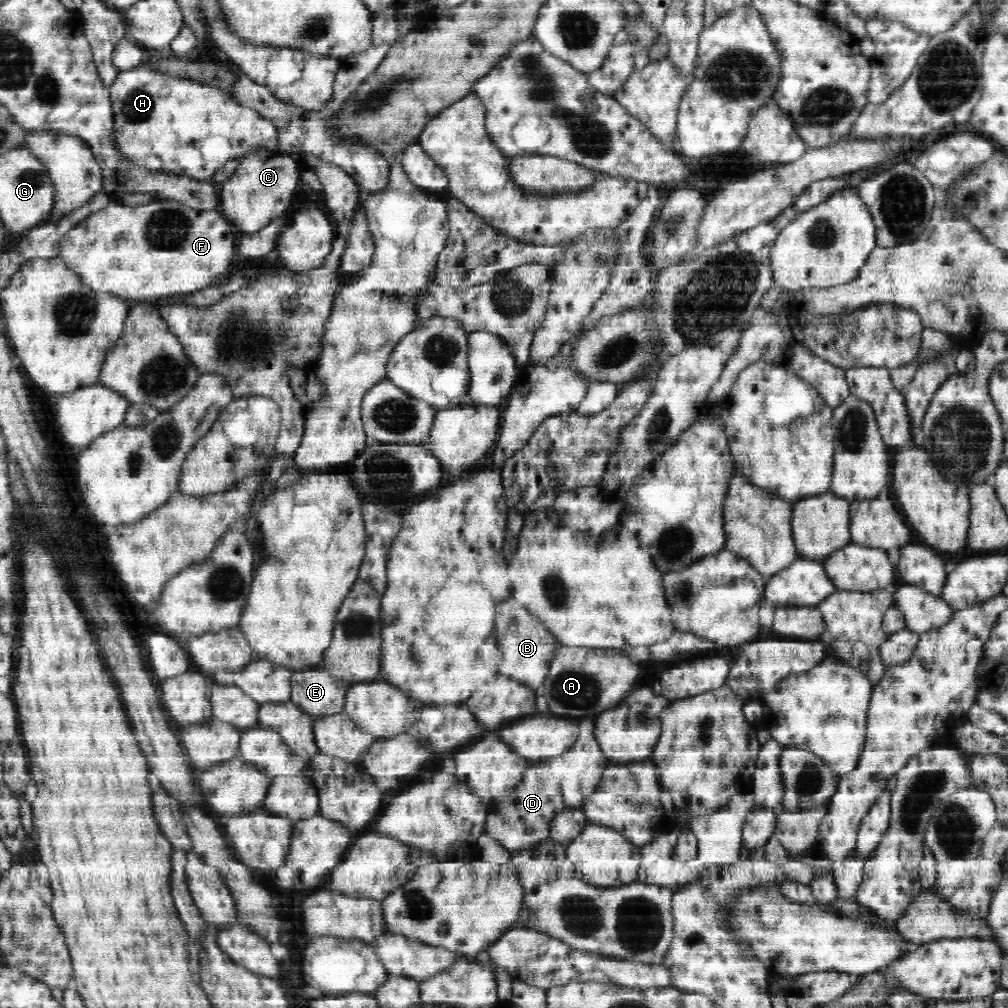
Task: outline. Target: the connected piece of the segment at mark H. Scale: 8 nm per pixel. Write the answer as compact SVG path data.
M140 64L140 66L130 70L119 71L117 77L109 86L109 92L114 111L114 144L116 148L118 148L119 154L122 154L123 158L130 160L130 162L150 169L151 171L182 174L194 180L210 181L214 174L220 170L221 166L228 163L229 160L234 160L258 149L274 150L278 149L279 146L278 129L276 125L267 118L264 118L259 112L247 107L242 107L234 100L234 97L230 96L230 93L226 93L222 89L211 87L210 85L195 83L192 80L164 75L162 72L156 72L154 69L146 66L146 64Z

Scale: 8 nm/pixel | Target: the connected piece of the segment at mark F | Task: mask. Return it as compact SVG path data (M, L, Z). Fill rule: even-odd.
M170 198L139 203L136 207L111 202L71 228L60 240L59 257L96 292L112 294L132 304L136 300L194 292L223 280L232 258L237 256L238 233L220 209L198 210Z

